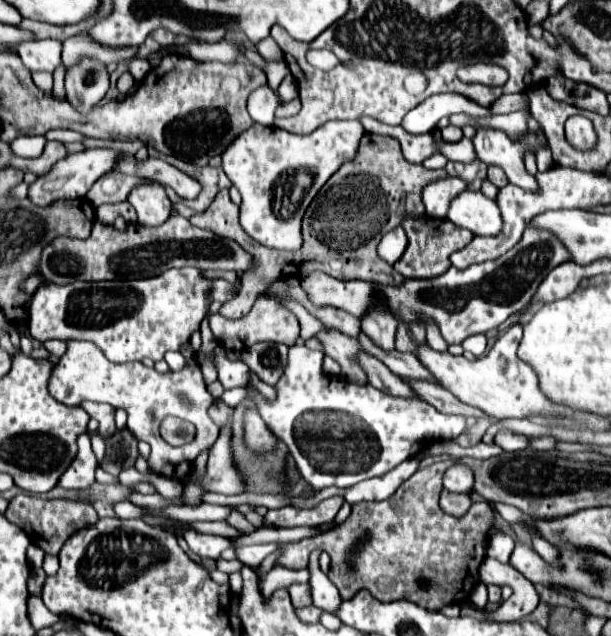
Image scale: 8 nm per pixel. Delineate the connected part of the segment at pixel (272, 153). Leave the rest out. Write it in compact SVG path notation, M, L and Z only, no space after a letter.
M350 120L328 121L308 136L298 136L286 130L278 130L276 126L268 128L260 124L254 124L252 130L248 130L248 134L240 134L240 138L236 138L236 142L232 142L232 146L228 146L228 150L222 154L222 168L242 196L240 224L248 232L248 236L268 248L292 250L292 252L300 250L302 248L302 218L304 218L306 208L310 206L318 190L326 184L326 180L338 170L338 166L346 158L354 156L364 134L364 126L358 121Z

